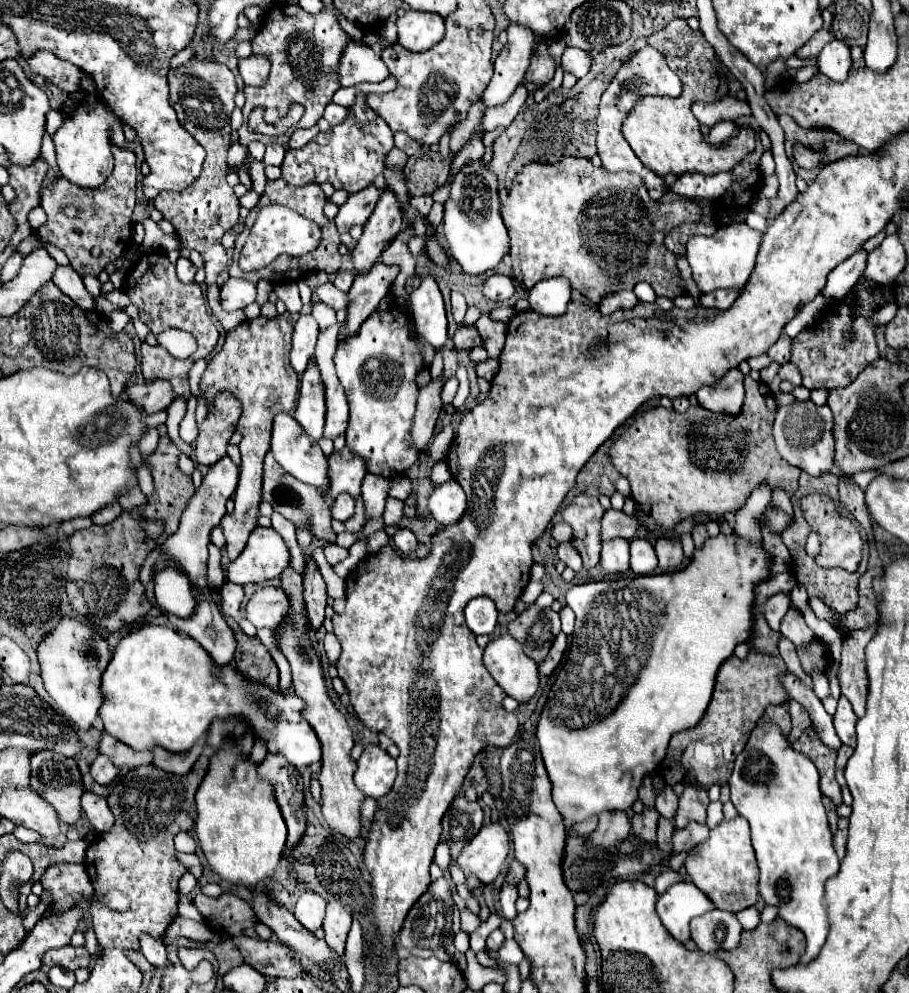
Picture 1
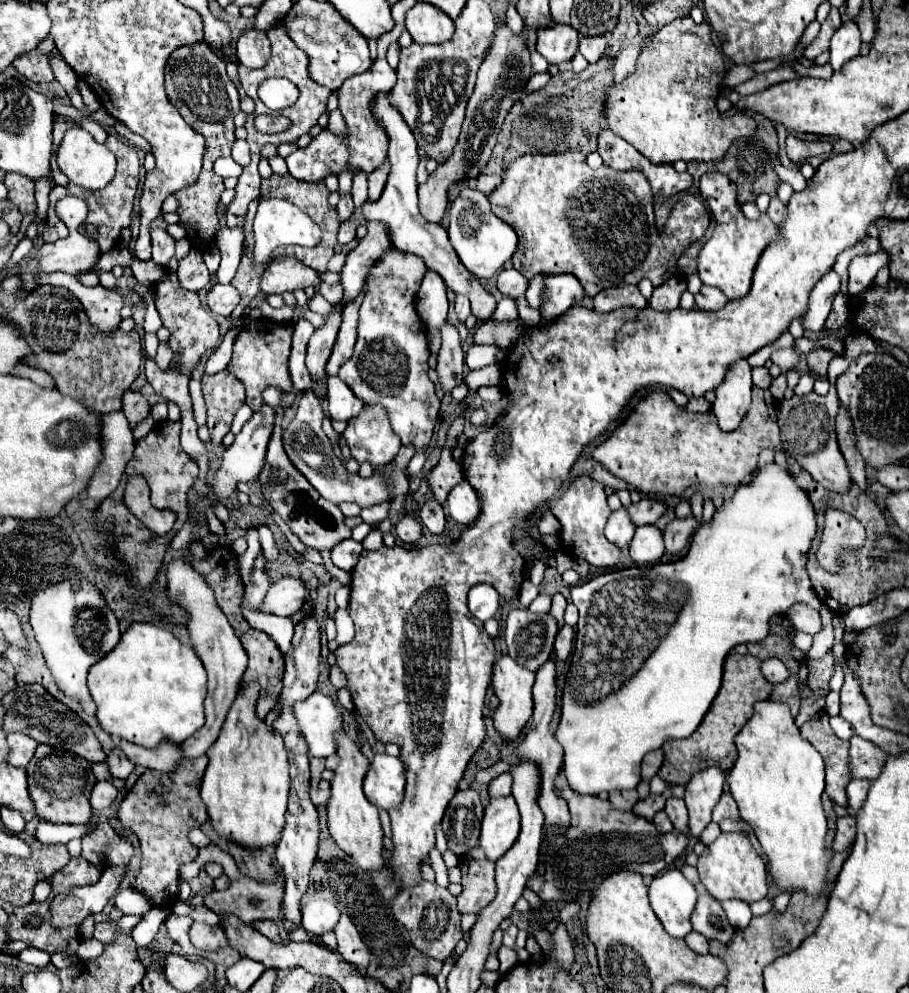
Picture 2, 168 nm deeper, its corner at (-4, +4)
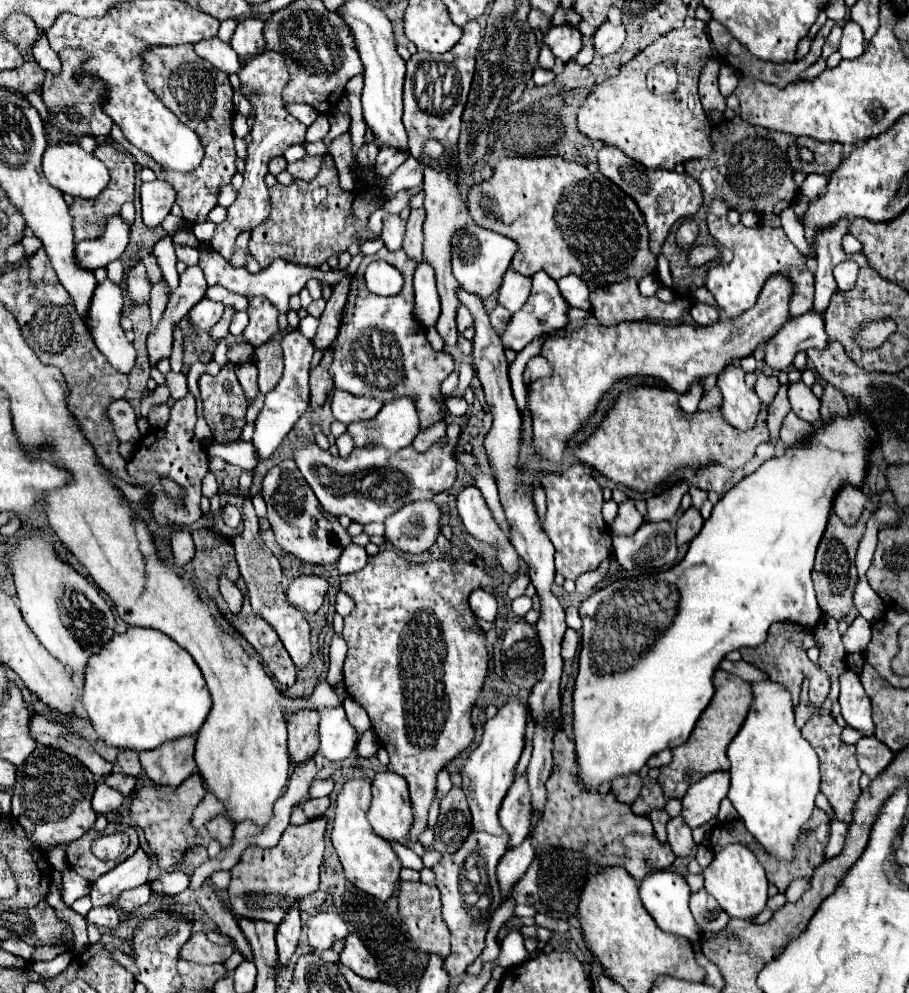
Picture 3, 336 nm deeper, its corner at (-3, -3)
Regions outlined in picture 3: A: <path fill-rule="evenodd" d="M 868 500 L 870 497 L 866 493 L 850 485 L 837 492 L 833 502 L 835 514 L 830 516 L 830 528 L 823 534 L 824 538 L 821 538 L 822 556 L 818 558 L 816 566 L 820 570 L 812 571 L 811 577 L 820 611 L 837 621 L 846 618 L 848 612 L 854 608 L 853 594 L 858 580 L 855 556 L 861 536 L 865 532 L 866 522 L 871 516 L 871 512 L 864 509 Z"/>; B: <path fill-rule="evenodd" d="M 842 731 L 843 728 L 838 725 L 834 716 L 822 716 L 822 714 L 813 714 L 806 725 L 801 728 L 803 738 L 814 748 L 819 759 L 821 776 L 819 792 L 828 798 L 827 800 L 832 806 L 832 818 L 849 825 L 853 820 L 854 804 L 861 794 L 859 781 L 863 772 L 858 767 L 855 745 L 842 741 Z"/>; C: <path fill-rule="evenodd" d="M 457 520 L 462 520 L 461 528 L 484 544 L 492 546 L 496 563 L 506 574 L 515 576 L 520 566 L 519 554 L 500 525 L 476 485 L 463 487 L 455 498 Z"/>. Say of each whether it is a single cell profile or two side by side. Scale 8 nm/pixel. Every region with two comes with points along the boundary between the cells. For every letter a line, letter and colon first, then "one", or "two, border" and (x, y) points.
A: two, border (864, 509), (852, 526), (847, 526), (835, 513)
B: one
C: one

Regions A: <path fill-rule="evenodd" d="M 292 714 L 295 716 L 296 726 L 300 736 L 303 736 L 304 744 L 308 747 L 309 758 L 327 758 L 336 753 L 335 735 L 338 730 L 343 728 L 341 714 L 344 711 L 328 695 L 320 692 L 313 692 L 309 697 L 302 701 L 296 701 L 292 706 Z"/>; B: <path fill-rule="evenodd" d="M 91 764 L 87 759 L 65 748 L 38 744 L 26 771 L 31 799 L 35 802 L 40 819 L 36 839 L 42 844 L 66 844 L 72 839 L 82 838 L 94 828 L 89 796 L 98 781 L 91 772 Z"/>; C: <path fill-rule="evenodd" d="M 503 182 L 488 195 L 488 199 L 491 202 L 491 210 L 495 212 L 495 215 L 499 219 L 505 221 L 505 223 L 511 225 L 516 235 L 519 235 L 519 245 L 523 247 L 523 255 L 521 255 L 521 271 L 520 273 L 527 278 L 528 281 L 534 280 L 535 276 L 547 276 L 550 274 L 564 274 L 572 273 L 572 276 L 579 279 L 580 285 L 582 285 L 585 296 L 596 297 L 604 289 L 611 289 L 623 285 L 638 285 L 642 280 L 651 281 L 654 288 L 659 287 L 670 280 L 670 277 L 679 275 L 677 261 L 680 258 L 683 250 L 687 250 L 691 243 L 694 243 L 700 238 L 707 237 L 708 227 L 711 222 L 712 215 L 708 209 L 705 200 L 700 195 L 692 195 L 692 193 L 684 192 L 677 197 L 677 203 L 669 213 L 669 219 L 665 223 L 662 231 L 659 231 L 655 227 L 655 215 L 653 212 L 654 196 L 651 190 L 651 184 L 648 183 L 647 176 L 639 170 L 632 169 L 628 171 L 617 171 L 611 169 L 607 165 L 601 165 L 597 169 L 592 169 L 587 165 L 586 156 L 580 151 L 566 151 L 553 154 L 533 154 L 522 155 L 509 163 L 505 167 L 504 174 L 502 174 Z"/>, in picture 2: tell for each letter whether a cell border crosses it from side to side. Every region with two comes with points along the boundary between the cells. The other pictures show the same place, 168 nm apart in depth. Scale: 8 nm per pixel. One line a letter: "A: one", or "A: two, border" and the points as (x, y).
A: one
B: two, border (40, 820), (45, 819), (56, 823), (86, 823), (93, 821)
C: one

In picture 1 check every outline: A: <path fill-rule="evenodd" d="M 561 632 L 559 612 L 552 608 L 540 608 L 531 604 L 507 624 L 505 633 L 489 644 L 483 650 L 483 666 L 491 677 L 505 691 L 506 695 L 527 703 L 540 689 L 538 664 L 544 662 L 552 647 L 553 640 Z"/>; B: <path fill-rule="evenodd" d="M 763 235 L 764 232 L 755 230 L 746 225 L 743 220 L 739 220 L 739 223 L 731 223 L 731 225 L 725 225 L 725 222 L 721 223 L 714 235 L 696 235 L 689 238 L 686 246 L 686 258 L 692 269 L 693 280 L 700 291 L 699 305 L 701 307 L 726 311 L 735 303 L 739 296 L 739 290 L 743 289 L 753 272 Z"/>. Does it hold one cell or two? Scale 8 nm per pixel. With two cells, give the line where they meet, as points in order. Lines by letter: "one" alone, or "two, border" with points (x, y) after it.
A: two, border (505, 633), (509, 633), (514, 637), (521, 645), (522, 650), (538, 663)
B: two, border (738, 291), (729, 288), (716, 288), (700, 294)

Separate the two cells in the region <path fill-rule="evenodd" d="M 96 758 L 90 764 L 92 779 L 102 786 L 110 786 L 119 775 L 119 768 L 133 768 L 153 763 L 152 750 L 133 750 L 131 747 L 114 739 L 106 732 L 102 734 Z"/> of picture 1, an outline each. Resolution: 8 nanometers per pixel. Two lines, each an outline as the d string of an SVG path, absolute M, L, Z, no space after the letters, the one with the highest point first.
M106 732L102 734L96 753L109 757L118 768L129 767L131 770L139 766L152 764L154 760L152 750L133 750Z
M96 754L95 760L90 764L92 779L102 786L110 786L119 775L119 768L109 759L109 757Z

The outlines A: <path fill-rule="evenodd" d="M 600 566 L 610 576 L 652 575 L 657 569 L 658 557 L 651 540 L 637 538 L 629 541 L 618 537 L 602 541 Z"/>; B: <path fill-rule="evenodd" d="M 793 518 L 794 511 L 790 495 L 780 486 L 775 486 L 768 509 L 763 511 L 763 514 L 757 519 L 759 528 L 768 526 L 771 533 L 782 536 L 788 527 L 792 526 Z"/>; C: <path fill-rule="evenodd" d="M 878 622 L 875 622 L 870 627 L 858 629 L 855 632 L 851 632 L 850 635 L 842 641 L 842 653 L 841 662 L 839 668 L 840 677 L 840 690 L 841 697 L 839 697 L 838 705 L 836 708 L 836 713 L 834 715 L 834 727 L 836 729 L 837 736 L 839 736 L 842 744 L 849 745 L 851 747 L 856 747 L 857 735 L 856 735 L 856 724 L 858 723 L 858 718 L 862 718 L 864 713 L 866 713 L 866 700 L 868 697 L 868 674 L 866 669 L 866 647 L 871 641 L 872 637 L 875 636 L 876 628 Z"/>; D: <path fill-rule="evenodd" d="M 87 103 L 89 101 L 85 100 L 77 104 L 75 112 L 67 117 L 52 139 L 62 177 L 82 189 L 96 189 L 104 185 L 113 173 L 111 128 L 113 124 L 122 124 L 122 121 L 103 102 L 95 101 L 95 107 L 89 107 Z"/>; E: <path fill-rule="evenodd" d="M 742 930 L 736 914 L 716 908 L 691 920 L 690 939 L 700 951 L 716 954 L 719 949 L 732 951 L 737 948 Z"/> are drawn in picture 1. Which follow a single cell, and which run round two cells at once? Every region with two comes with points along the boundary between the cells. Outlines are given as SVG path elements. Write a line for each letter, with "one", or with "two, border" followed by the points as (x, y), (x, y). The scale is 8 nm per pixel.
A: two, border (630, 541), (629, 557), (630, 572)
B: two, border (769, 506), (782, 510), (792, 518)
C: two, border (841, 694), (848, 700), (852, 711), (858, 717)
D: one
E: one

